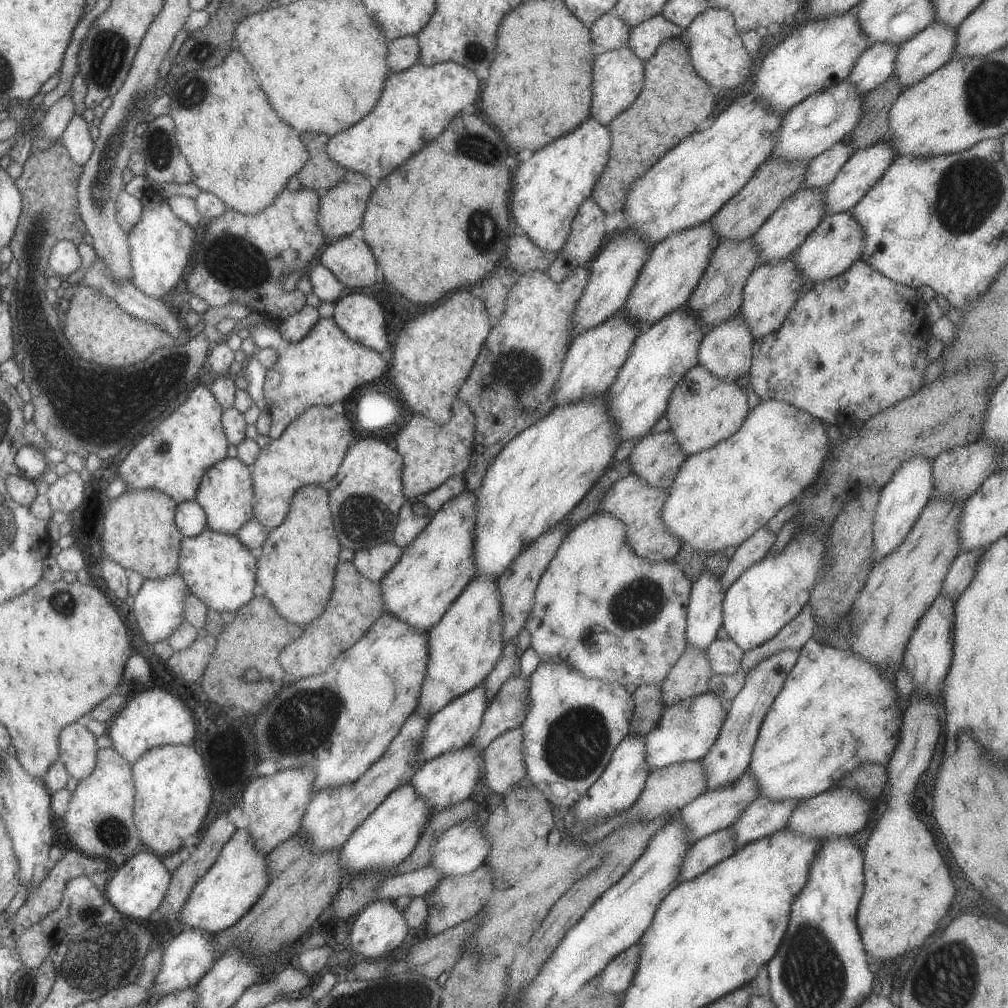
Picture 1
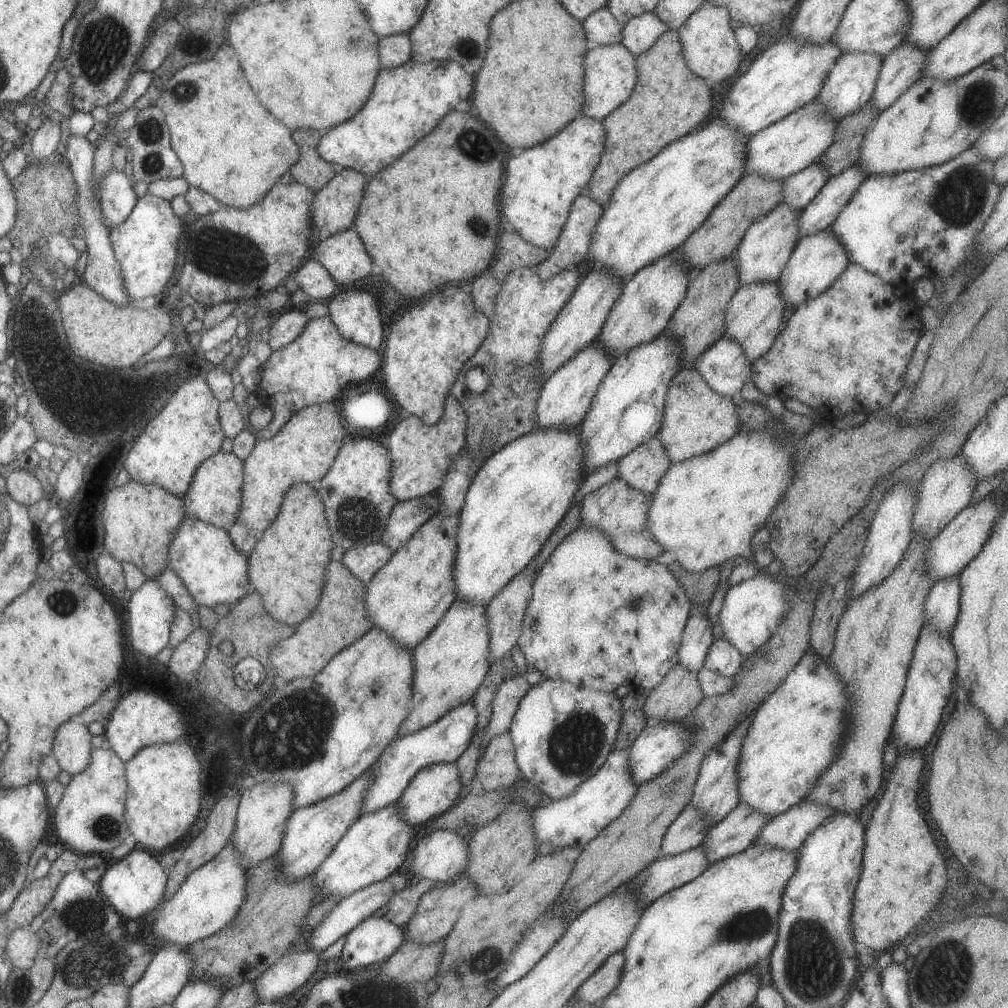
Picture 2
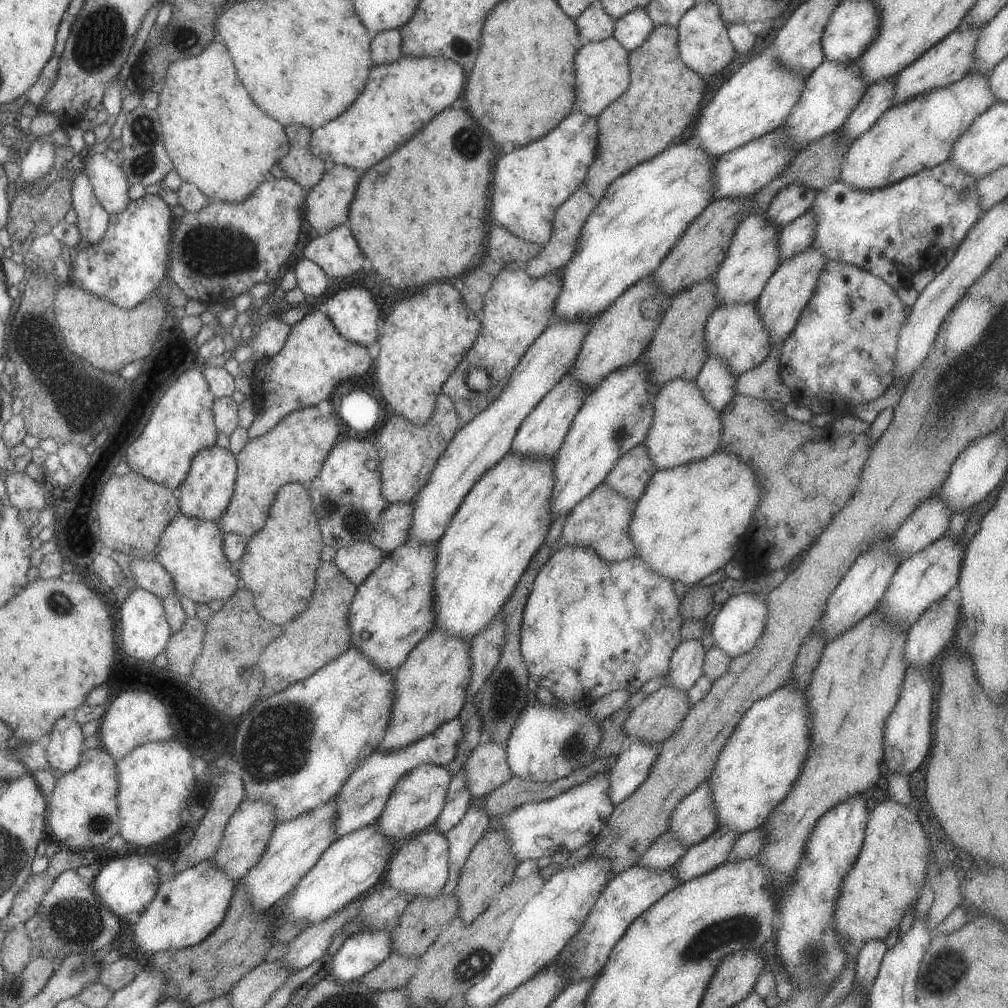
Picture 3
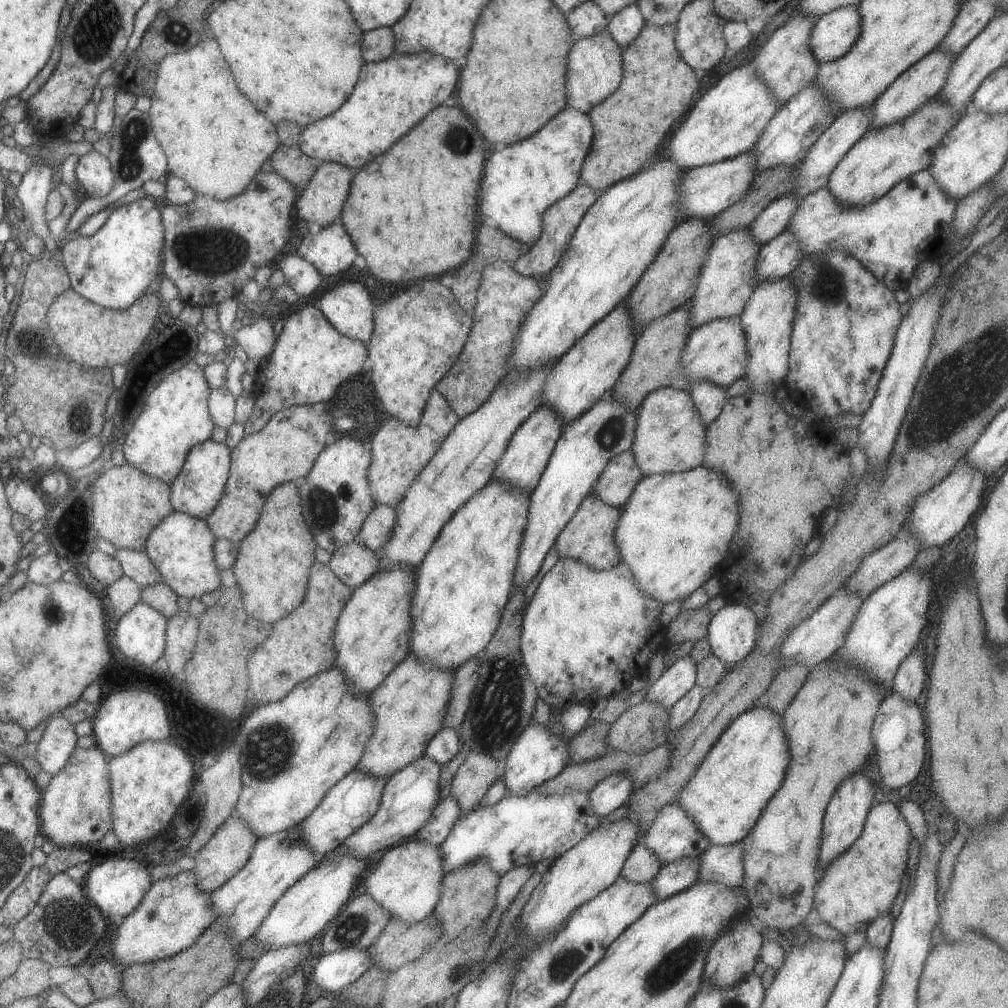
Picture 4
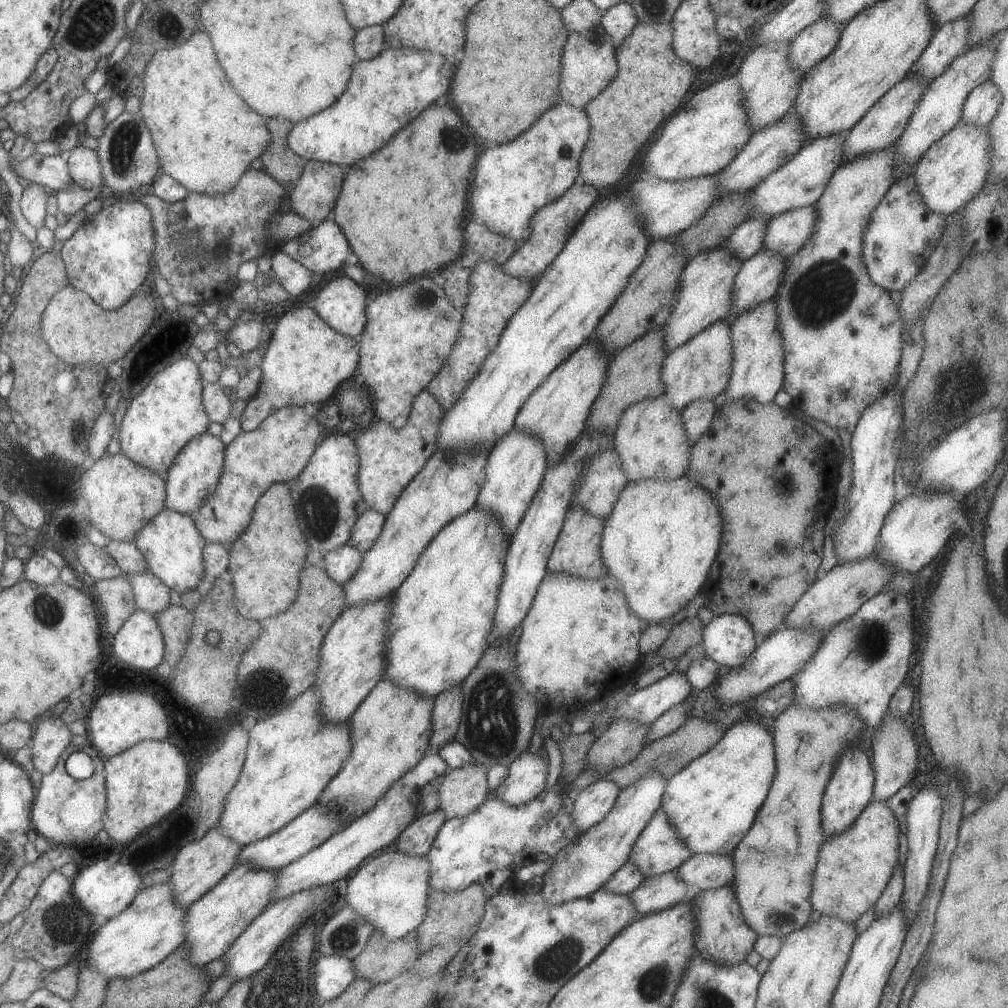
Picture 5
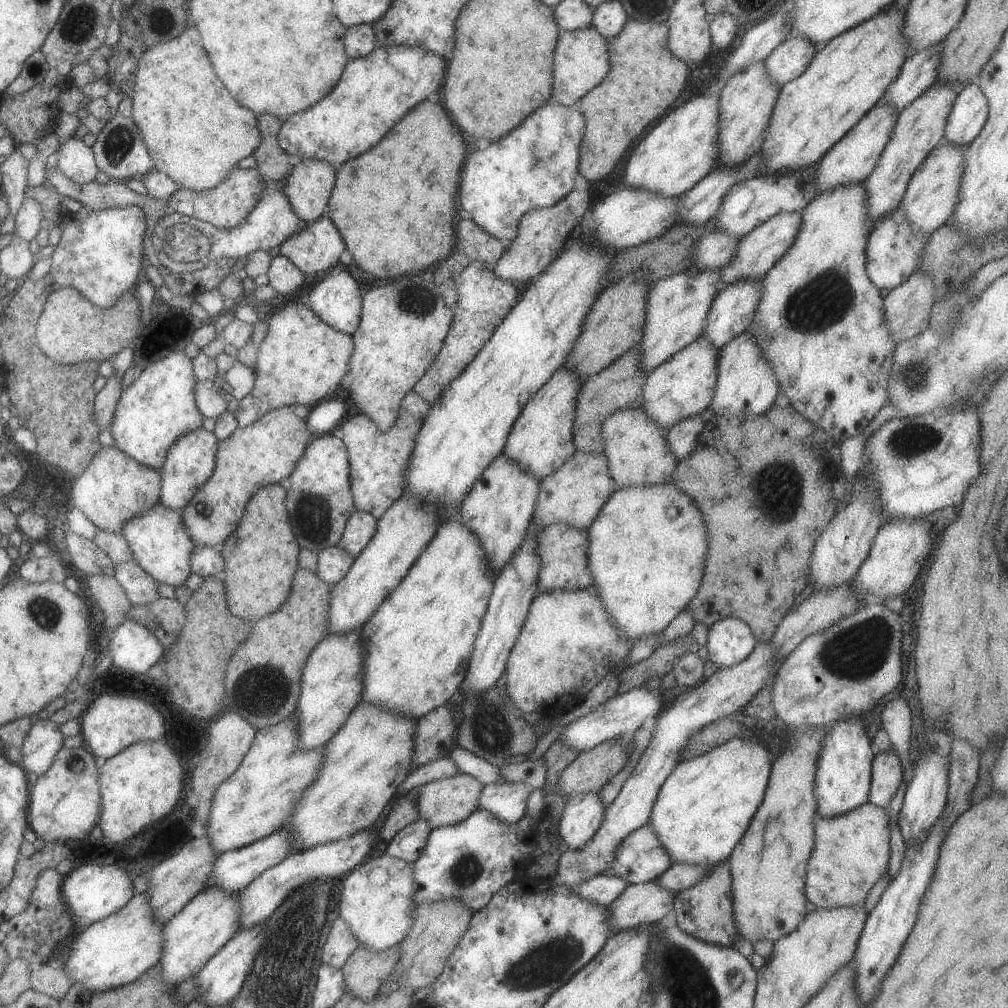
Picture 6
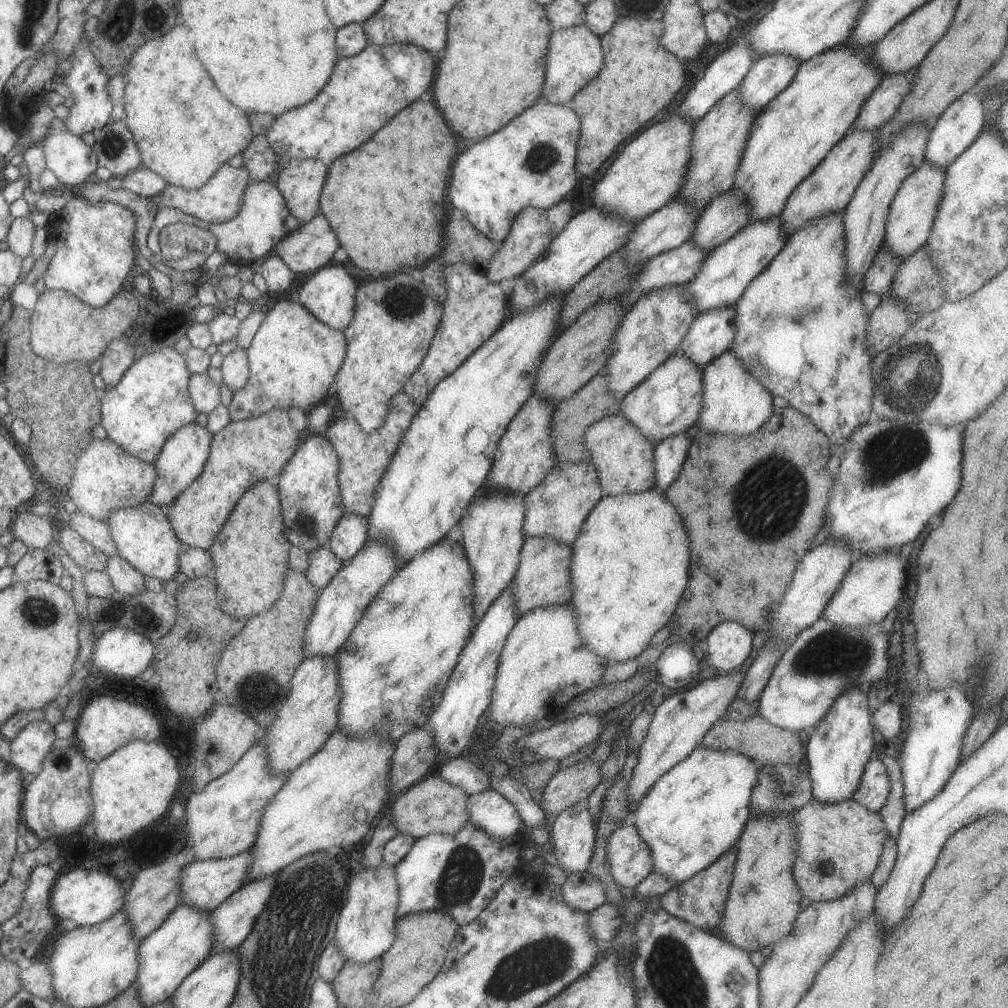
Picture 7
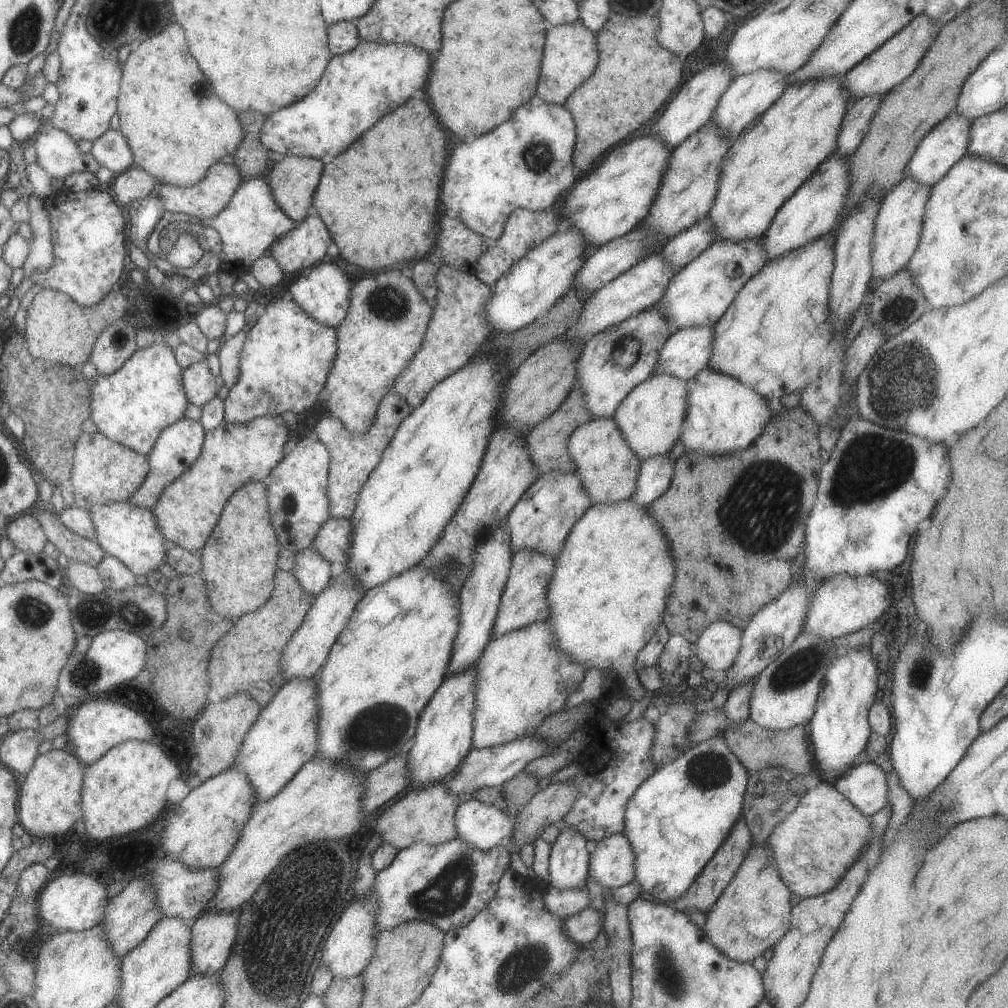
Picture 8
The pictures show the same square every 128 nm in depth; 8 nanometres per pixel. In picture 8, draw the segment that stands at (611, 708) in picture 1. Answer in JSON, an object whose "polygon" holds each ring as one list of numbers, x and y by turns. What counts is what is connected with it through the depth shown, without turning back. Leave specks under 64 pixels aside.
{"polygon":[[467,798,458,803,454,816,456,838,465,840,465,844,479,850,501,846,517,852,513,842,513,822,506,812]]}

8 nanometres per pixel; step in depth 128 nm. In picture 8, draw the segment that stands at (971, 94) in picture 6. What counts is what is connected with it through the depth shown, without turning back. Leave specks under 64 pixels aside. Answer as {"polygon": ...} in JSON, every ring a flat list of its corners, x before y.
{"polygon":[[952,112,945,116,941,122,937,122,931,130,919,141,915,147,914,153,911,155,907,163,905,172,917,180,919,184,925,186,933,186,945,172,949,170,967,152,967,144,969,144,969,126,971,121,963,116,959,116,957,112]]}

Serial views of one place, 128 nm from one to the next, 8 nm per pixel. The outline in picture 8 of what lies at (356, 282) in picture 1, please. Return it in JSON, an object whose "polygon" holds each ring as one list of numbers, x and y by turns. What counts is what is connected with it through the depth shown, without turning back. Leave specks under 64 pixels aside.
{"polygon":[[306,216,297,228,277,237,268,254,287,274,299,273,303,268,321,263,327,246,331,244,329,232,319,216]]}

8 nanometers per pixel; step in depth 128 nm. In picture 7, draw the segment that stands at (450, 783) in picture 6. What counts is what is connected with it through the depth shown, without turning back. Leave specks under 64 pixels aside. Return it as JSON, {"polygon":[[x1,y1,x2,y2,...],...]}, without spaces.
{"polygon":[[427,775,423,777,423,780,411,785,391,804,391,820,397,833,407,834,411,838,418,839,431,833,453,836,469,820,467,798,469,795,465,794,461,788,449,784,439,775]]}

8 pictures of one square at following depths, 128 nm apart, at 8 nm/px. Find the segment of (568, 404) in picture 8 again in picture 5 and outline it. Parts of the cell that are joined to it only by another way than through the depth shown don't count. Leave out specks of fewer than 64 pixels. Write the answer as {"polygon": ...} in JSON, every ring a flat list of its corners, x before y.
{"polygon":[[663,327,653,328,645,332,643,336,636,338,621,348,611,359,611,364,605,372,605,386,601,388,599,396,593,400,589,416,584,426,589,434,591,432,611,432,614,430,625,408,641,402,641,400,653,400,665,392,665,386,661,382,661,362,665,360,667,350,663,346]]}

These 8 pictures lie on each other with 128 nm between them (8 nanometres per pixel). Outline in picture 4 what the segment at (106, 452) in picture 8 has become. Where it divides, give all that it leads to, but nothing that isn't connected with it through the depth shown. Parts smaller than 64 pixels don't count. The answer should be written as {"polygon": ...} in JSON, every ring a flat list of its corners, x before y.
{"polygon":[[125,462,120,466,112,465,102,473,91,477,88,488,91,489,91,498,93,498,92,520,93,528,97,531,99,537,108,540,117,549,124,548,129,550,143,551,145,540,153,528,155,528,165,516,173,512,170,502,170,485,154,476,149,476,144,472,139,472,131,464]]}

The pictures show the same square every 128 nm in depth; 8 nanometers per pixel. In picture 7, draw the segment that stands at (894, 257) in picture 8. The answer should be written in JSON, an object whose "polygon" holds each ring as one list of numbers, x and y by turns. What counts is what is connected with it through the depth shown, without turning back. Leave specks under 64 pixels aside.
{"polygon":[[923,162,914,170,897,189,897,194,891,201,887,218,885,218,885,236,883,245,903,261,911,256,917,248,921,248,929,238,933,218,937,216,937,204,941,200,945,184,945,168]]}

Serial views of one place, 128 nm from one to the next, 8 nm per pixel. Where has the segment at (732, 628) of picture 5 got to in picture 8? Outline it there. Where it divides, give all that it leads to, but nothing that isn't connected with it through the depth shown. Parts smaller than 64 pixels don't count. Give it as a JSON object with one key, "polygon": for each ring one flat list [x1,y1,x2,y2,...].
{"polygon":[[725,621,713,622,699,634,692,646,693,653,707,668,725,672,739,652,741,631]]}

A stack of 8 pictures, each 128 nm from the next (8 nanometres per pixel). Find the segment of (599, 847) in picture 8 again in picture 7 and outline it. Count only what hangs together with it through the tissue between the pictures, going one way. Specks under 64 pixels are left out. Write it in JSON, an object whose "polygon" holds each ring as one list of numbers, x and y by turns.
{"polygon":[[628,822,609,834,605,850,609,874,626,892,633,890,654,871,647,844,639,838,637,828]]}

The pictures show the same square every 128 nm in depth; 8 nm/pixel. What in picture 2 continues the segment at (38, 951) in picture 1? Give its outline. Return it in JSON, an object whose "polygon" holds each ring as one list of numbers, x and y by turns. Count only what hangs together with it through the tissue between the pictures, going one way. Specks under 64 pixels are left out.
{"polygon":[[17,928,9,934,4,948,13,969,27,970,33,966,39,950,39,938,29,929]]}

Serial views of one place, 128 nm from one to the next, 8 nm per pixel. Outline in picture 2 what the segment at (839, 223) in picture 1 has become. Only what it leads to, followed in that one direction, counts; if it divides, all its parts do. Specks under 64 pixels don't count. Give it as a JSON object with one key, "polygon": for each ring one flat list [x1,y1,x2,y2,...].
{"polygon":[[831,226,809,234,809,236,801,237,787,259,785,268,781,269,777,278,779,290,781,290,781,300,785,302,785,313,787,314,797,304,803,304,805,300,809,300,829,288,829,285,837,280,841,271,847,268,847,264,849,264,849,259,845,254,845,248,837,242,837,238,831,232]]}

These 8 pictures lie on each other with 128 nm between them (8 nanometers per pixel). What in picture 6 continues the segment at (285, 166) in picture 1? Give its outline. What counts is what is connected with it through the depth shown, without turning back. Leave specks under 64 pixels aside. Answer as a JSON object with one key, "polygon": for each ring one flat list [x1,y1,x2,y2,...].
{"polygon":[[187,26,172,40,150,45,138,57,134,76,130,118,153,162,153,170,165,174,177,187,193,191,213,189,236,167,237,162,253,153,260,144,255,116,239,106,221,86,193,26]]}

